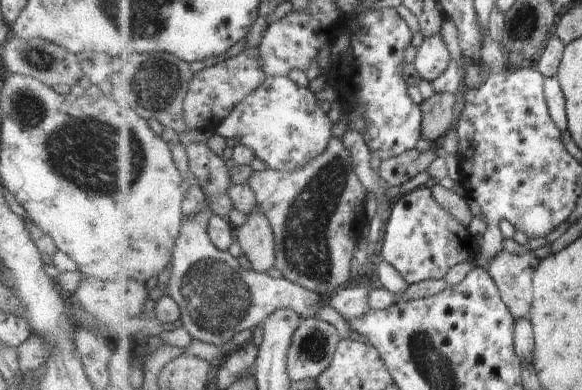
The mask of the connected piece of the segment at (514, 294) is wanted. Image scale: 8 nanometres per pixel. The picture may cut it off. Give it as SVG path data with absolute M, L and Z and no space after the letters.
M504 250L486 266L500 285L501 296L504 296L505 304L509 305L509 310L516 316L517 323L531 320L536 299L534 275L541 261L542 258L534 251L511 254L509 250Z

